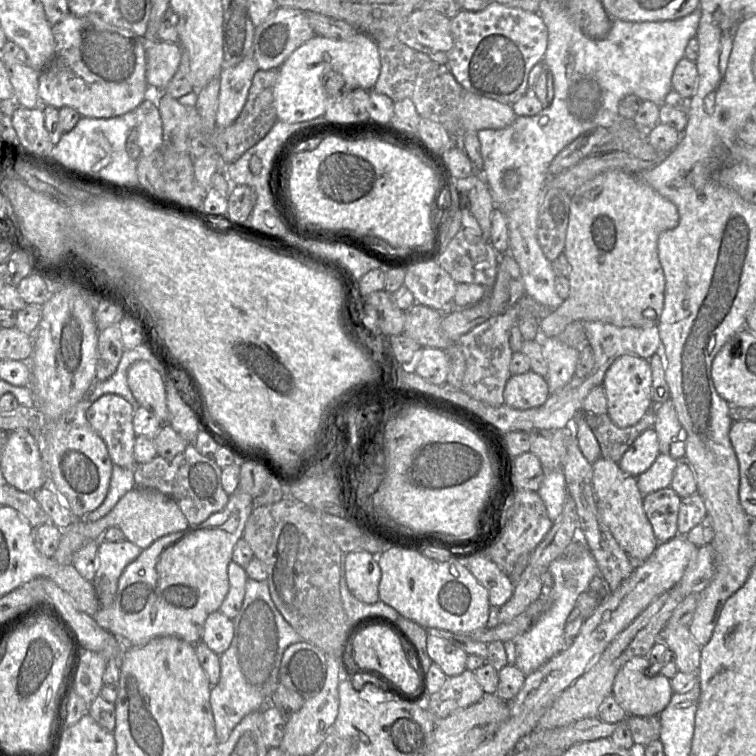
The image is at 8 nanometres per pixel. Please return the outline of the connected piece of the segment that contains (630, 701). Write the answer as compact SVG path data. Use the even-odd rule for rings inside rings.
M634 657L618 671L611 694L628 716L658 716L669 704L673 695L670 680L655 668L647 657Z

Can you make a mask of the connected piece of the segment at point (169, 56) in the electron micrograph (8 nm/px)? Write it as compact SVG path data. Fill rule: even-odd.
M155 41L146 48L146 81L150 86L165 91L176 73L182 48L178 43Z

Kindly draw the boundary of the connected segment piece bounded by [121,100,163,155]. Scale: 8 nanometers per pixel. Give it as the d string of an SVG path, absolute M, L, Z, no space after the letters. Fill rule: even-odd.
M144 100L135 110L121 117L128 123L130 129L136 129L141 155L149 155L155 150L162 149L162 120L159 110L152 101Z

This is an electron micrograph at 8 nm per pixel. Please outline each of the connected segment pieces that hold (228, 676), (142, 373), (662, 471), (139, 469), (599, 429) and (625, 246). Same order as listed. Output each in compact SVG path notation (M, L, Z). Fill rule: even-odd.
M247 578L245 596L239 613L233 620L234 637L230 647L220 655L220 680L211 688L210 704L215 721L216 737L219 743L228 740L234 728L249 713L263 708L267 698L271 698L279 684L279 672L284 651L291 644L303 641L284 619L271 599L266 581Z
M147 361L134 362L127 370L127 384L138 404L169 424L165 380Z
M659 453L653 464L636 477L637 487L643 496L670 486L678 460Z
M189 444L172 460L156 455L148 463L136 463L134 480L135 487L152 488L172 498L191 526L201 524L226 506L229 495L223 489L221 472L222 469L215 460L204 457L196 450L194 444Z
M652 406L635 425L626 428L617 427L608 413L585 413L585 420L600 445L601 457L618 463L636 437L654 426L655 408Z
M608 170L583 184L571 198L563 251L570 264L569 296L539 322L539 334L558 337L574 321L602 321L619 327L639 328L657 325L665 290L665 277L658 258L658 238L678 224L677 207L643 181L639 174Z

